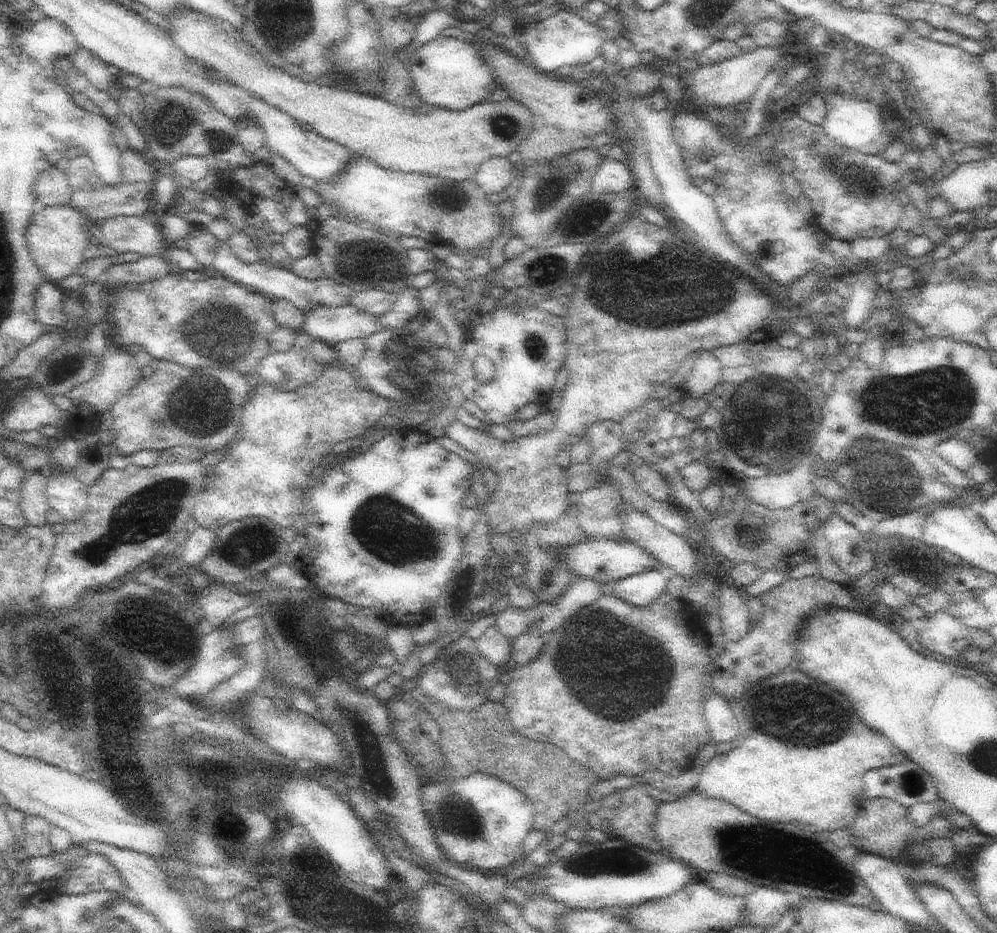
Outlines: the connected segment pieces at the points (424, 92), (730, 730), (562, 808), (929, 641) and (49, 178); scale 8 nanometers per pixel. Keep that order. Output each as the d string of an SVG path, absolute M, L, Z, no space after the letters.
M438 35L421 46L408 60L407 67L412 77L413 87L422 103L453 111L461 111L486 101L488 94L498 87L493 70L477 50L477 44L460 38Z
M714 691L704 704L704 718L708 723L711 739L717 743L732 742L738 736L738 722L733 708L724 696Z
M418 687L411 693L430 711L441 728L441 751L446 762L456 768L451 772L455 779L478 771L499 776L531 802L534 829L548 834L550 828L568 814L571 824L584 828L587 836L593 825L592 816L586 811L586 806L590 802L588 792L600 781L591 770L570 758L569 754L556 745L533 741L518 732L508 716L504 701L486 699L478 710L457 711L431 701L431 698Z
M939 610L928 615L924 619L924 626L919 630L921 645L932 653L938 653L954 662L962 663L966 666L980 663L980 653L972 642L971 628L966 626L959 618L952 616L947 610Z
M56 164L37 178L35 191L39 207L70 205L71 190L67 176L56 167Z

